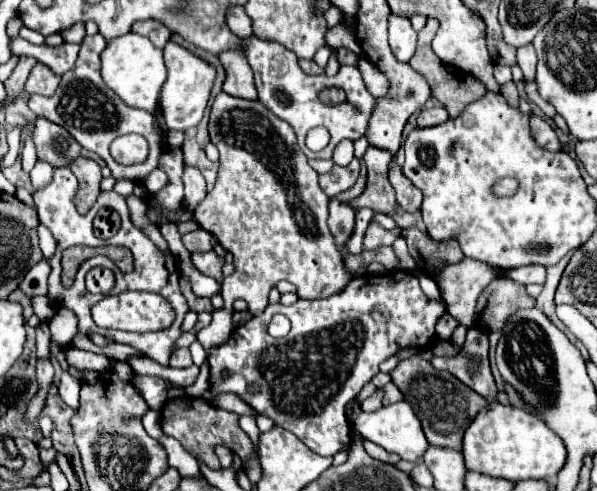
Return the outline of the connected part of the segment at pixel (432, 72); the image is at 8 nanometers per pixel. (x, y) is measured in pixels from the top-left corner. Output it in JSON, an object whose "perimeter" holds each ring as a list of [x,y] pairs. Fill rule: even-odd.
{"perimeter":[[[436,19],[427,20],[425,27],[418,33],[418,49],[416,49],[414,57],[412,57],[408,63],[410,63],[410,67],[412,67],[416,73],[420,73],[420,75],[428,81],[428,85],[430,85],[430,89],[432,89],[432,97],[438,99],[438,101],[448,109],[450,117],[454,119],[454,117],[458,117],[458,115],[462,113],[462,109],[464,109],[468,103],[476,101],[478,97],[484,97],[484,95],[486,95],[486,87],[484,87],[478,79],[474,79],[472,75],[466,75],[466,73],[462,73],[460,69],[452,69],[452,65],[442,63],[442,61],[432,53],[430,43],[432,43],[436,31],[438,31],[438,25],[440,25],[440,23],[438,23]],[[450,71],[452,71],[452,81],[450,81]]]}

